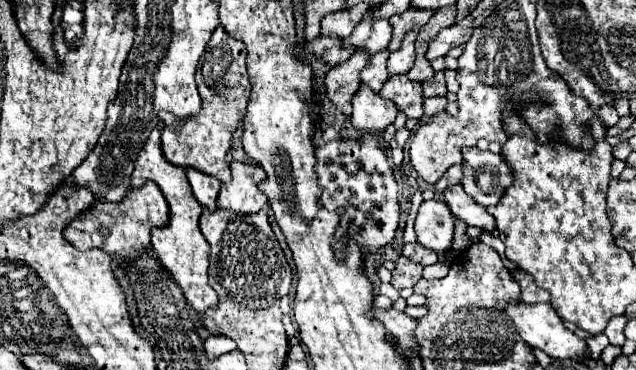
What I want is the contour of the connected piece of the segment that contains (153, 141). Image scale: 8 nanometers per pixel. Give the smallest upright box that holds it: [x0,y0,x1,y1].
[131,128,221,314]

